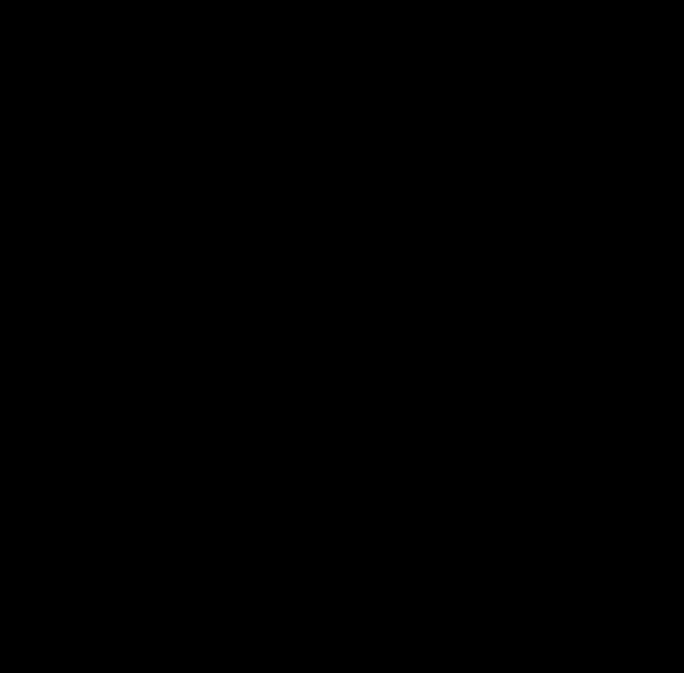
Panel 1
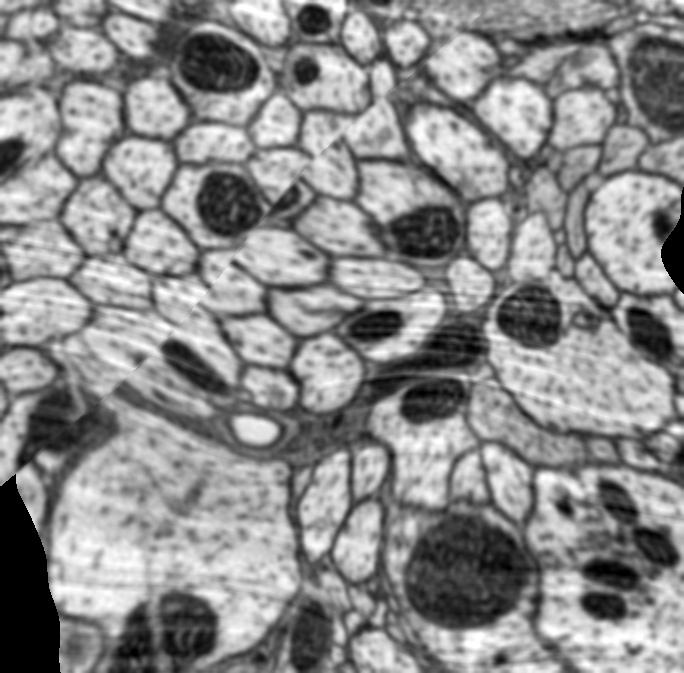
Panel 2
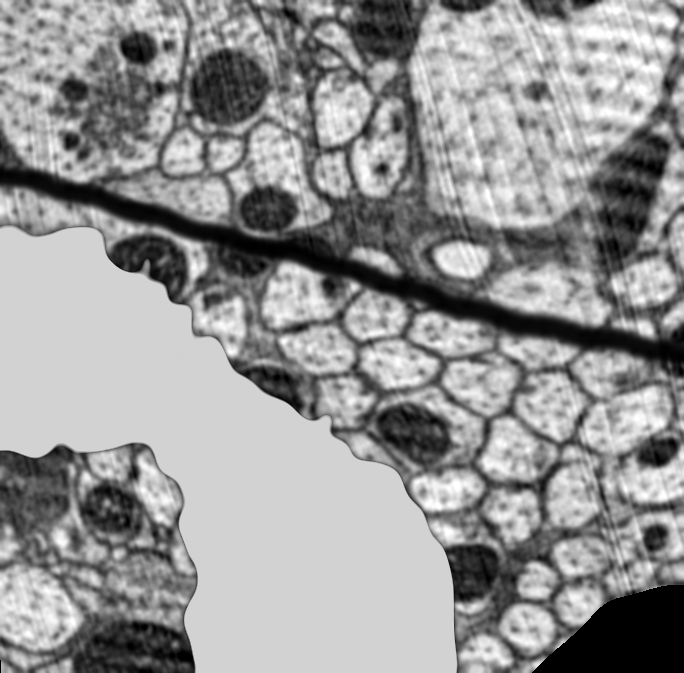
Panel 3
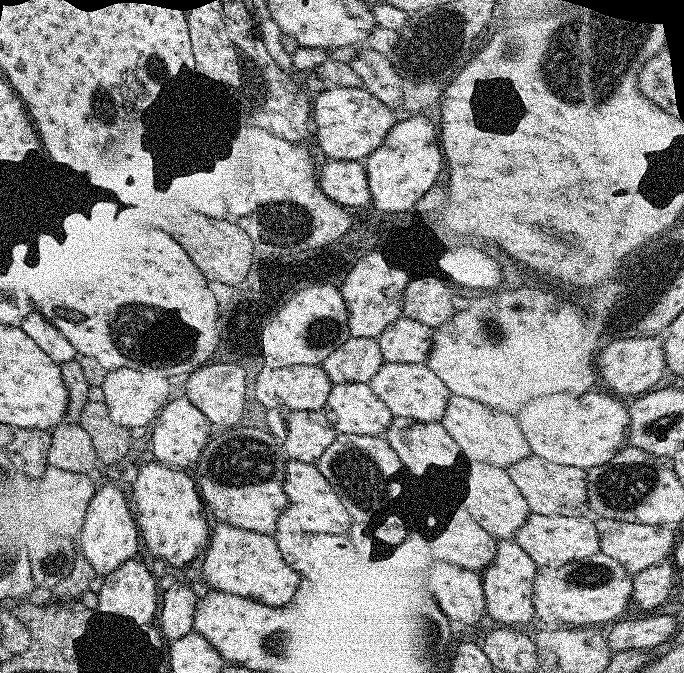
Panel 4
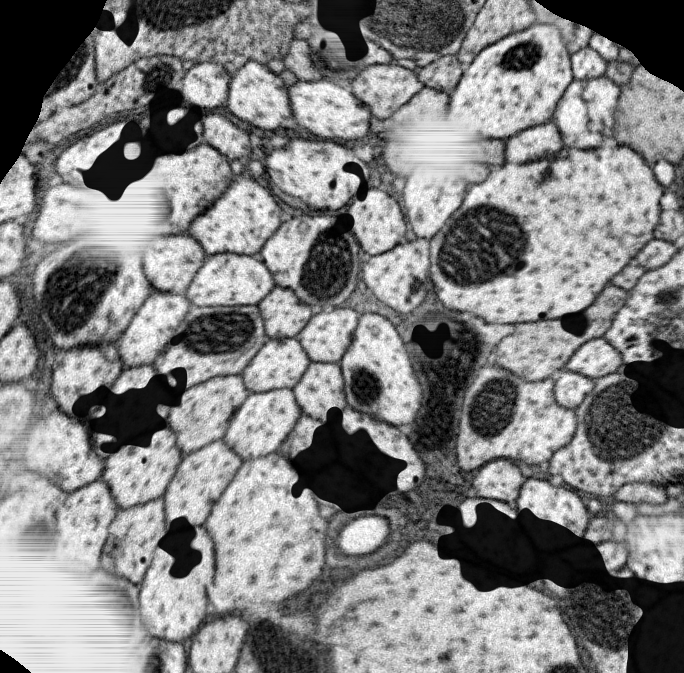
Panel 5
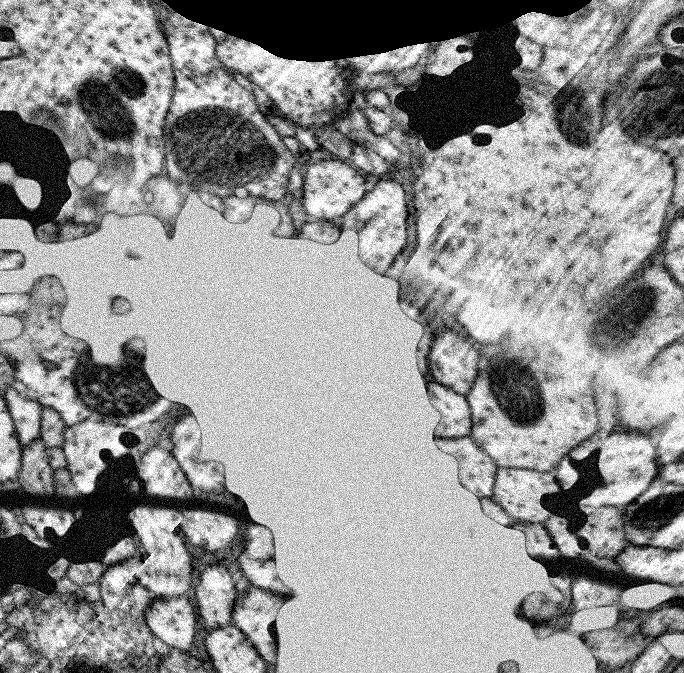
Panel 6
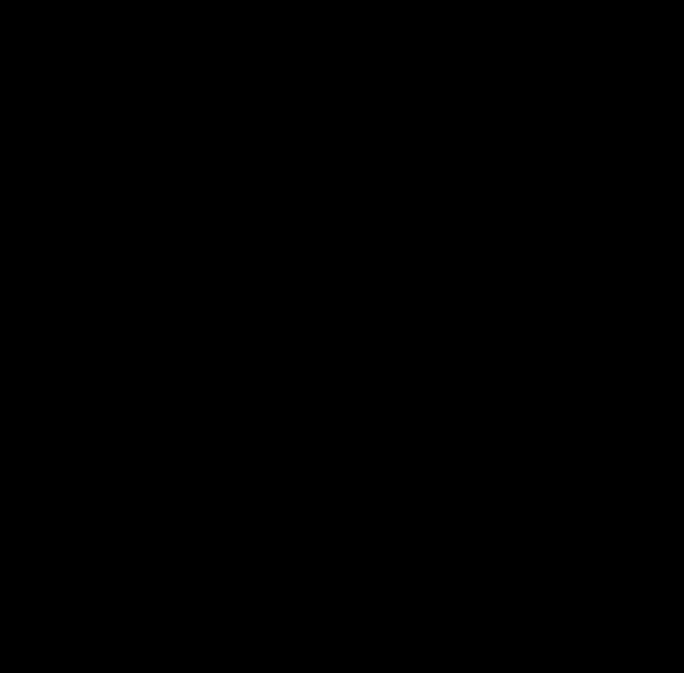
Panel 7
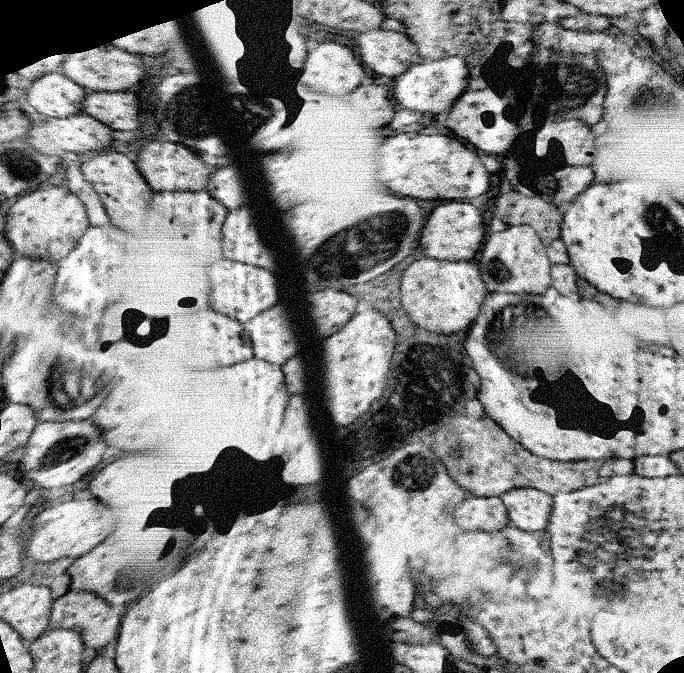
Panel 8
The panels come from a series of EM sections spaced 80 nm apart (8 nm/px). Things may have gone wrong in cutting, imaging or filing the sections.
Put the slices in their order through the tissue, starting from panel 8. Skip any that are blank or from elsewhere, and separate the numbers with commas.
8, 3, 5, 4, 2, 6

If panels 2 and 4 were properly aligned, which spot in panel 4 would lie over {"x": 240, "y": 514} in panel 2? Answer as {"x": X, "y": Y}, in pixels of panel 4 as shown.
{"x": 509, "y": 178}

